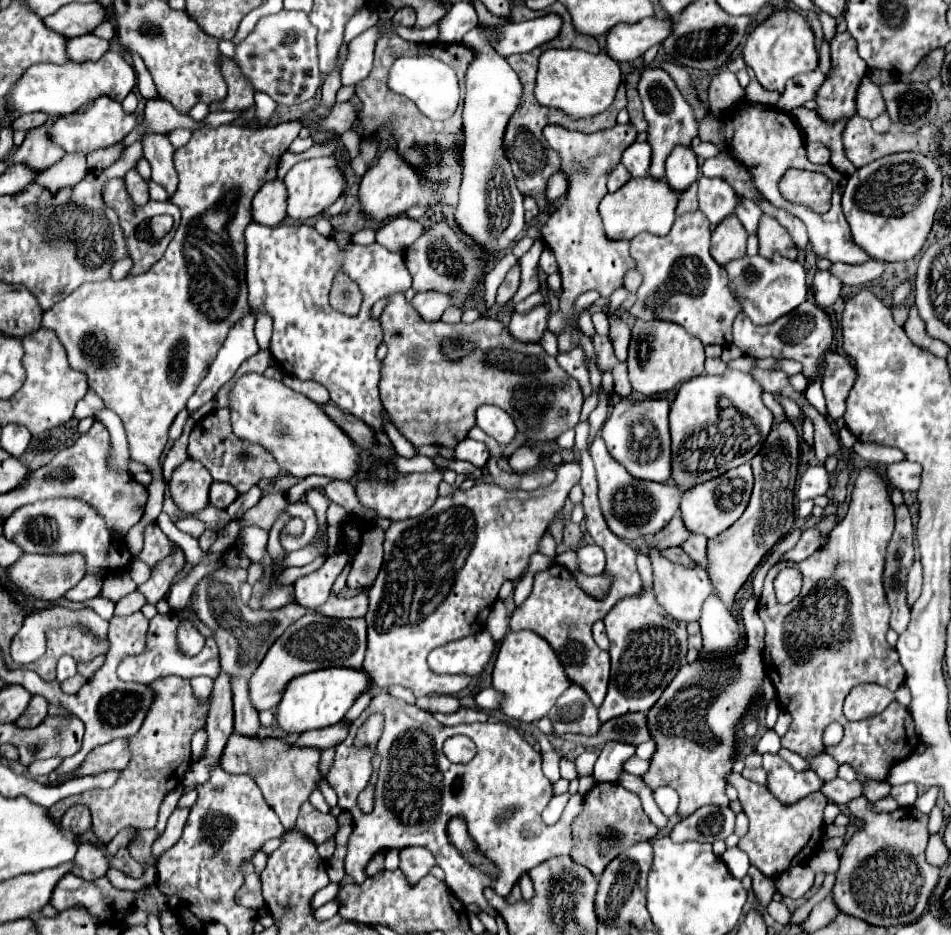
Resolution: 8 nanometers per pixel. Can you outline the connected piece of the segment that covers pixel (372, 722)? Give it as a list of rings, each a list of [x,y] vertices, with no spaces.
[[[375,712],[375,714],[371,714],[365,722],[363,722],[363,726],[357,730],[357,736],[355,736],[355,746],[357,748],[375,748],[377,746],[377,742],[379,742],[379,738],[381,738],[381,732],[383,732],[383,722],[385,722],[385,718],[383,718],[383,714],[379,714],[379,712]]]

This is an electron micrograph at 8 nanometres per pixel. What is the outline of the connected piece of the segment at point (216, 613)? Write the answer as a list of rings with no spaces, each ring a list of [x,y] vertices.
[[[221,566],[211,576],[203,578],[195,588],[195,610],[199,620],[215,632],[215,640],[221,652],[221,666],[231,676],[233,684],[233,702],[235,702],[235,732],[241,736],[257,738],[259,730],[259,714],[249,702],[247,680],[263,660],[269,646],[287,630],[289,624],[299,620],[303,614],[313,612],[299,604],[287,604],[279,610],[251,610],[241,600],[241,584],[247,582],[247,570]]]

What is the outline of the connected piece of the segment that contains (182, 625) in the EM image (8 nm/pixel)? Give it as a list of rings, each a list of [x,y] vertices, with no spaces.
[[[187,616],[179,618],[179,634],[177,636],[179,636],[179,650],[187,656],[199,654],[205,644],[205,638],[199,634],[199,630],[193,626],[193,620]]]

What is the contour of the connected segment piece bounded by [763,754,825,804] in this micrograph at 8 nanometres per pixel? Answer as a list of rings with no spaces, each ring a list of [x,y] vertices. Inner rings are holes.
[[[763,754],[763,768],[767,772],[767,790],[783,804],[795,804],[825,784],[813,770],[795,772],[777,754]]]

